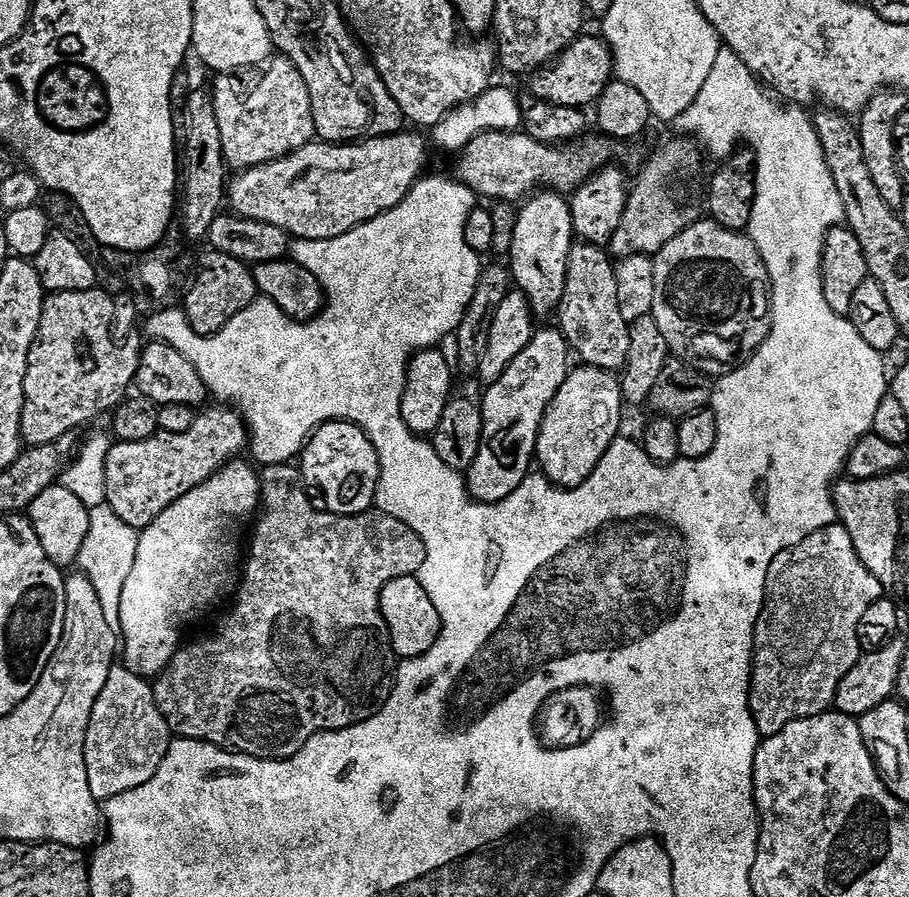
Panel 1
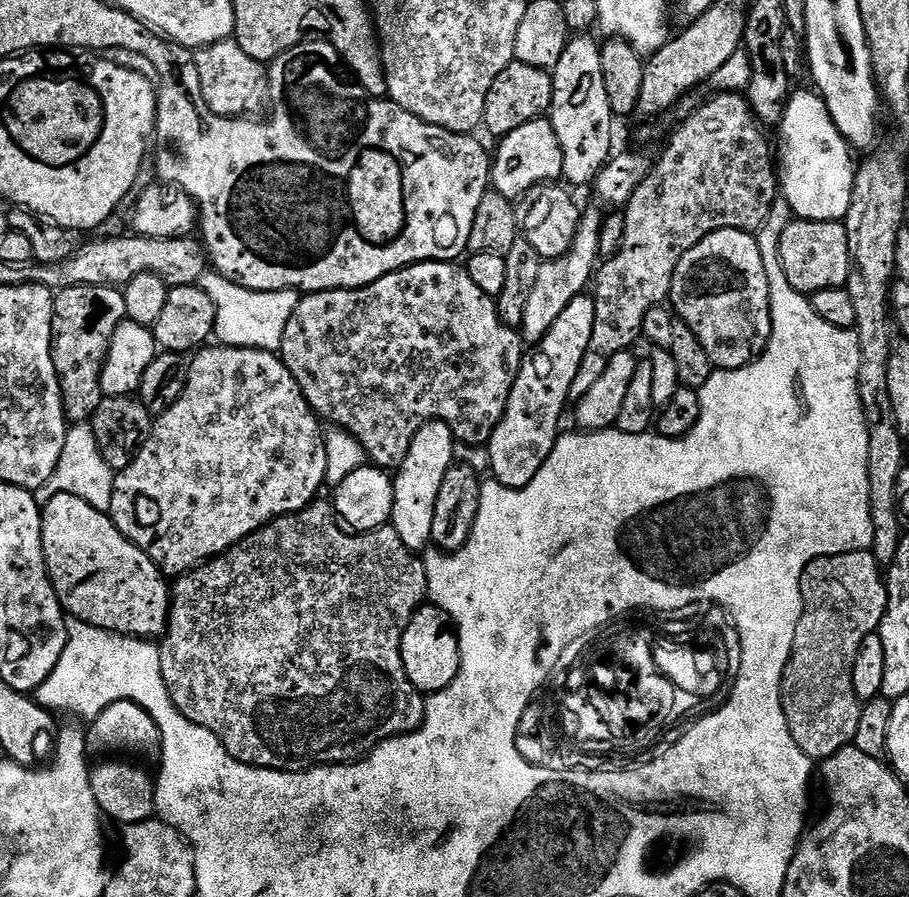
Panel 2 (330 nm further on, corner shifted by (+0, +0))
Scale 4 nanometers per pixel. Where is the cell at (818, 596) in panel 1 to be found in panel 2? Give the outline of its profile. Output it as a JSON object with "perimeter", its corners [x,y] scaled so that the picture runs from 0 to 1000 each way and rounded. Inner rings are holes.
{"perimeter":[[[958,614],[932,615],[921,620],[904,620],[891,627],[880,650],[884,687],[873,707],[873,720],[865,738],[858,766],[860,792],[873,818],[873,827],[894,849],[905,849],[922,836],[934,833],[944,818],[944,800],[948,781],[939,774],[939,734],[944,720],[967,701],[977,680],[977,652],[970,641],[970,630],[960,622]]]}

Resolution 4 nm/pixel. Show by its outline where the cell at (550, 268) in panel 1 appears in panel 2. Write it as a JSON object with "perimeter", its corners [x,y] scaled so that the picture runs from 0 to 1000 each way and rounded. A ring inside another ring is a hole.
{"perimeter":[[[595,132],[570,140],[549,157],[546,174],[539,178],[539,205],[548,216],[560,221],[571,221],[584,210],[615,202],[619,197],[618,163],[614,163],[614,149],[609,149],[606,133]]]}

